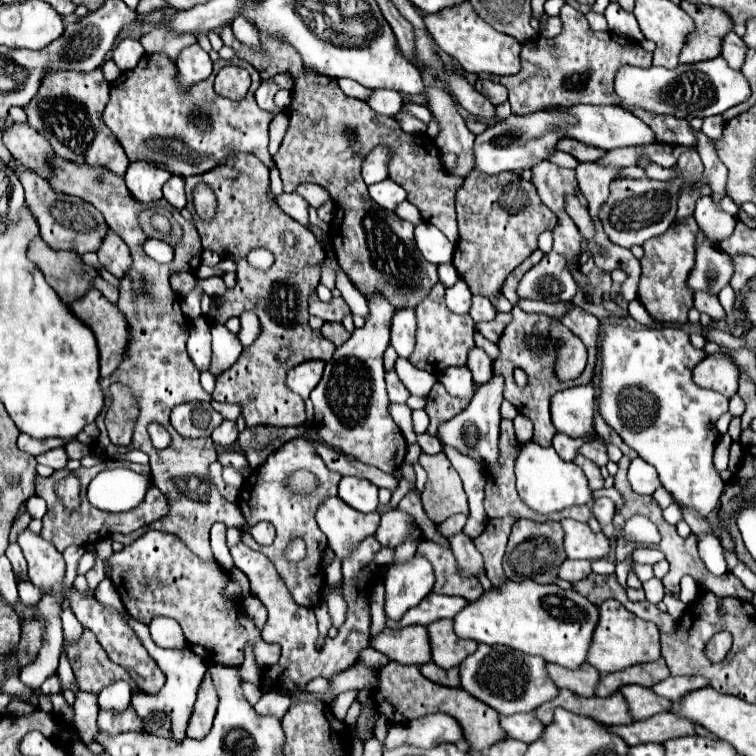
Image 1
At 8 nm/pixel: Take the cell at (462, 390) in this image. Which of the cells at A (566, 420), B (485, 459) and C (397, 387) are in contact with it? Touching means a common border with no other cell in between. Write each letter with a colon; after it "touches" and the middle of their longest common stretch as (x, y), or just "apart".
A: apart
B: touches (473, 395)
C: apart

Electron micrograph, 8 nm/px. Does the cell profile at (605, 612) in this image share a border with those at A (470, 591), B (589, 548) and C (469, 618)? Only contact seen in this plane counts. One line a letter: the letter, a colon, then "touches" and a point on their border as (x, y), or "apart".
A: apart
B: apart
C: touches (592, 633)

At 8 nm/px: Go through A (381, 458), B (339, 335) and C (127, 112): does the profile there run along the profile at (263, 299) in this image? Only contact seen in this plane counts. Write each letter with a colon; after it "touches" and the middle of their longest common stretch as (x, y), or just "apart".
A: touches (332, 356)
B: touches (327, 338)
C: touches (226, 158)

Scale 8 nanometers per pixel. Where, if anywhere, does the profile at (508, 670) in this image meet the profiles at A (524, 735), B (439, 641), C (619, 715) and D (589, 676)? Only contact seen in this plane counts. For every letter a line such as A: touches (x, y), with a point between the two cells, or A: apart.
A: touches (517, 713)
B: touches (468, 654)
C: touches (547, 701)
D: touches (550, 678)

